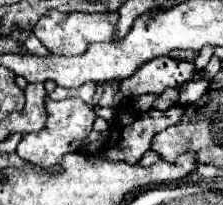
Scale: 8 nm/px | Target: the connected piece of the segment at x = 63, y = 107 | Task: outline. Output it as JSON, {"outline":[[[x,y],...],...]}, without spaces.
{"outline":[[[74,98],[72,100],[60,100],[60,102],[48,100],[46,110],[48,110],[46,126],[38,134],[24,134],[18,148],[16,148],[16,154],[20,158],[34,162],[36,166],[42,166],[42,168],[62,162],[64,154],[68,154],[68,152],[78,152],[80,142],[84,138],[88,138],[88,134],[92,132],[92,122],[96,118],[94,110],[88,104],[84,104],[82,100],[74,100]]]}

